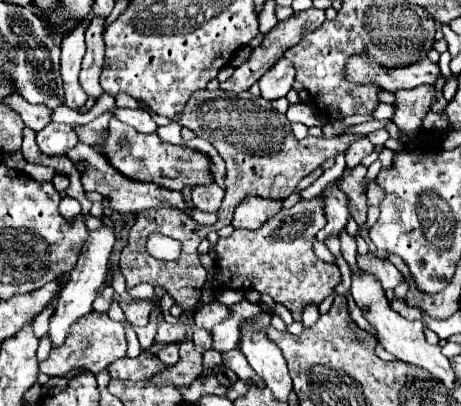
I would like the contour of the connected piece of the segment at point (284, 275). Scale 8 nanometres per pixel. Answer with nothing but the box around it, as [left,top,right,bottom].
[204,194,340,320]

